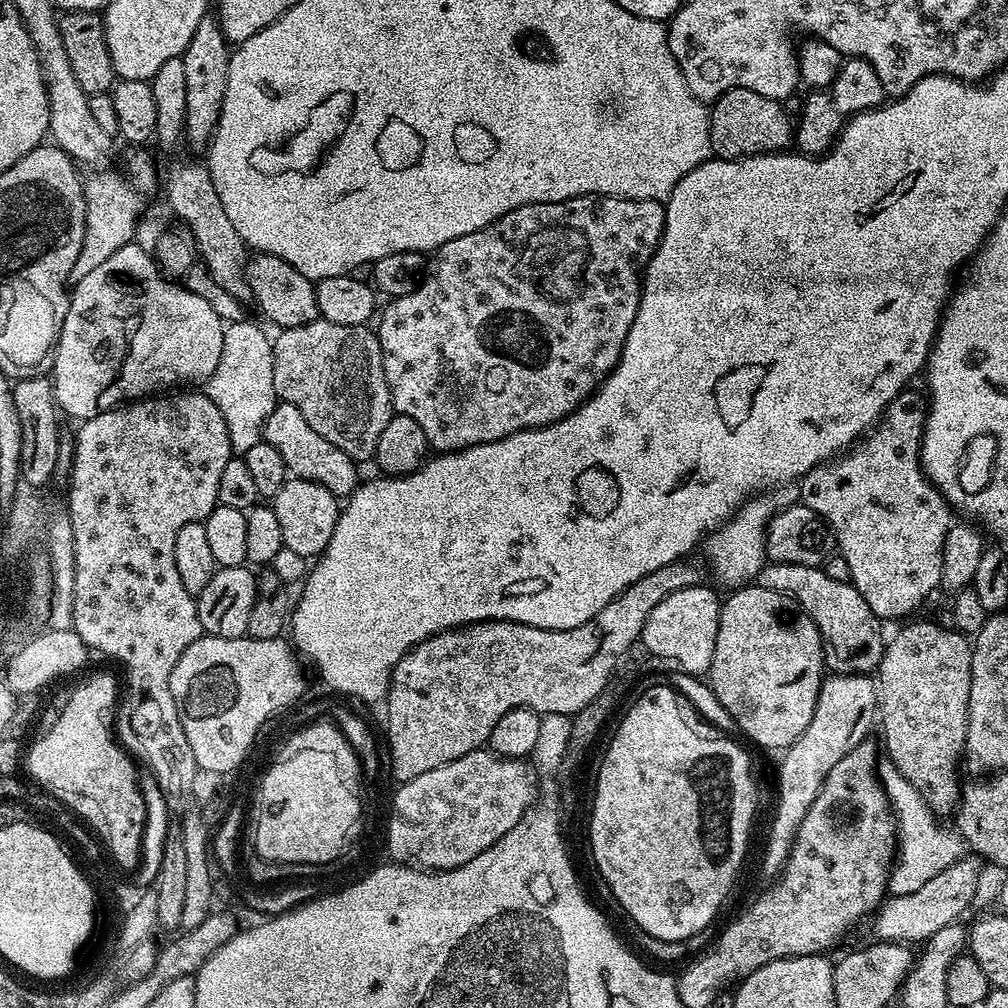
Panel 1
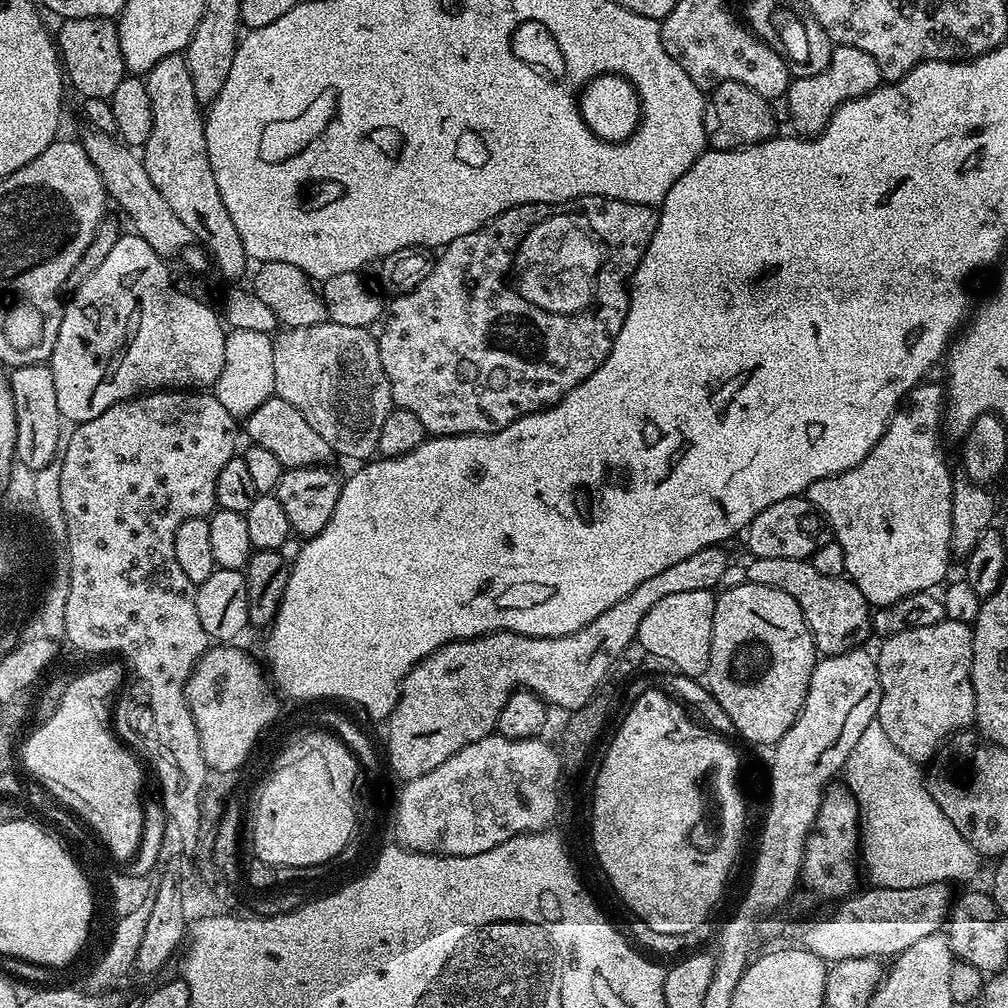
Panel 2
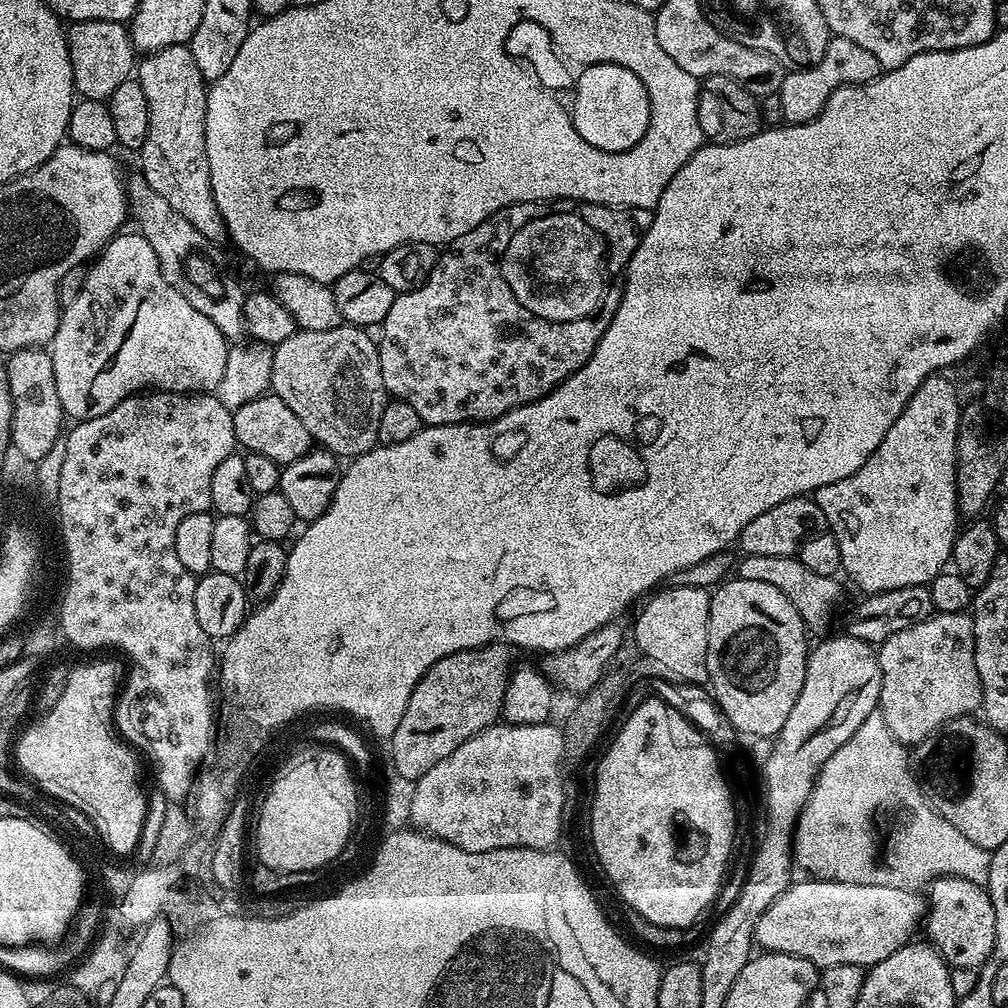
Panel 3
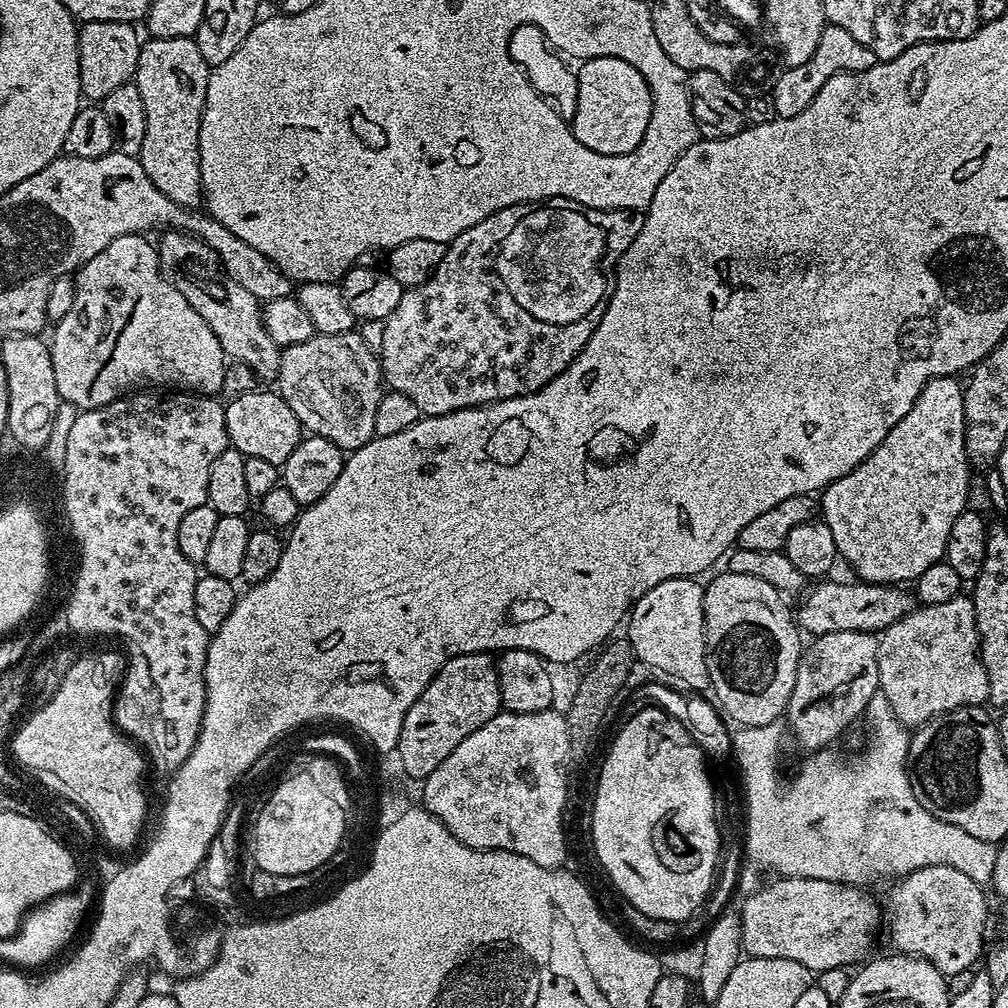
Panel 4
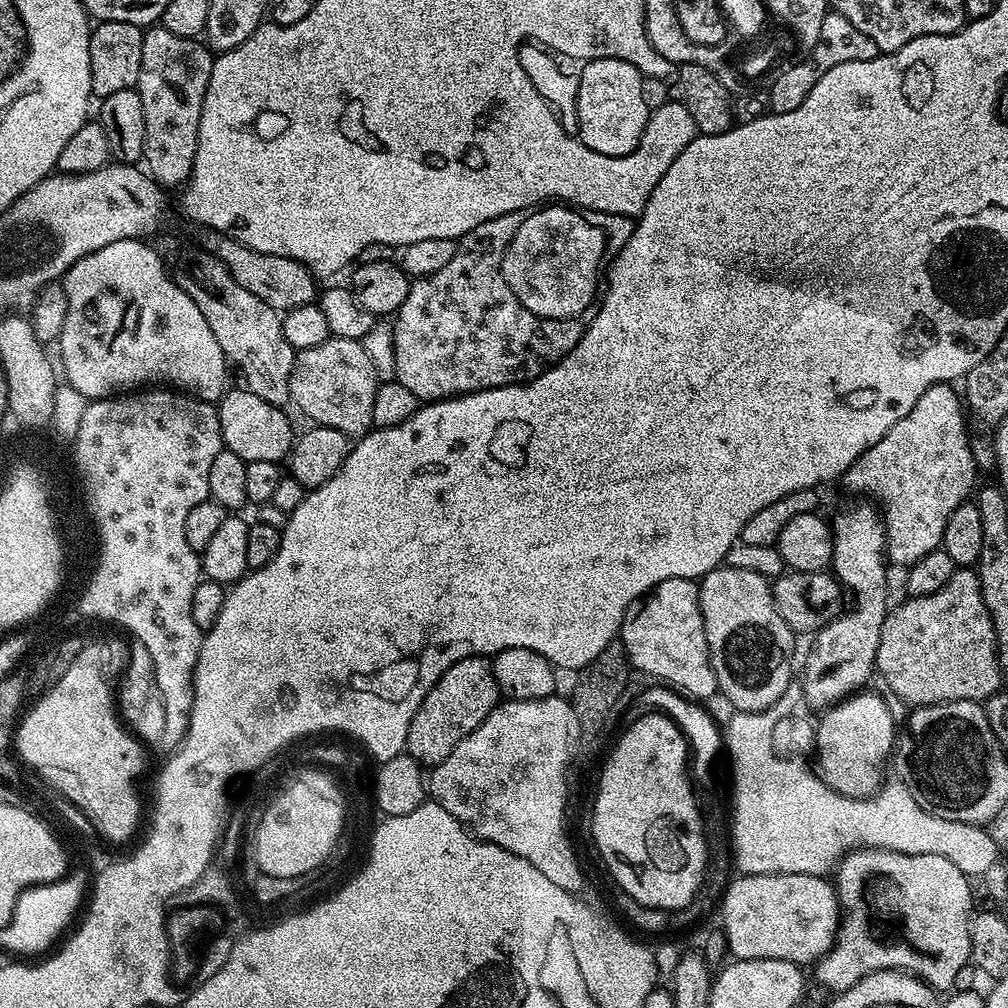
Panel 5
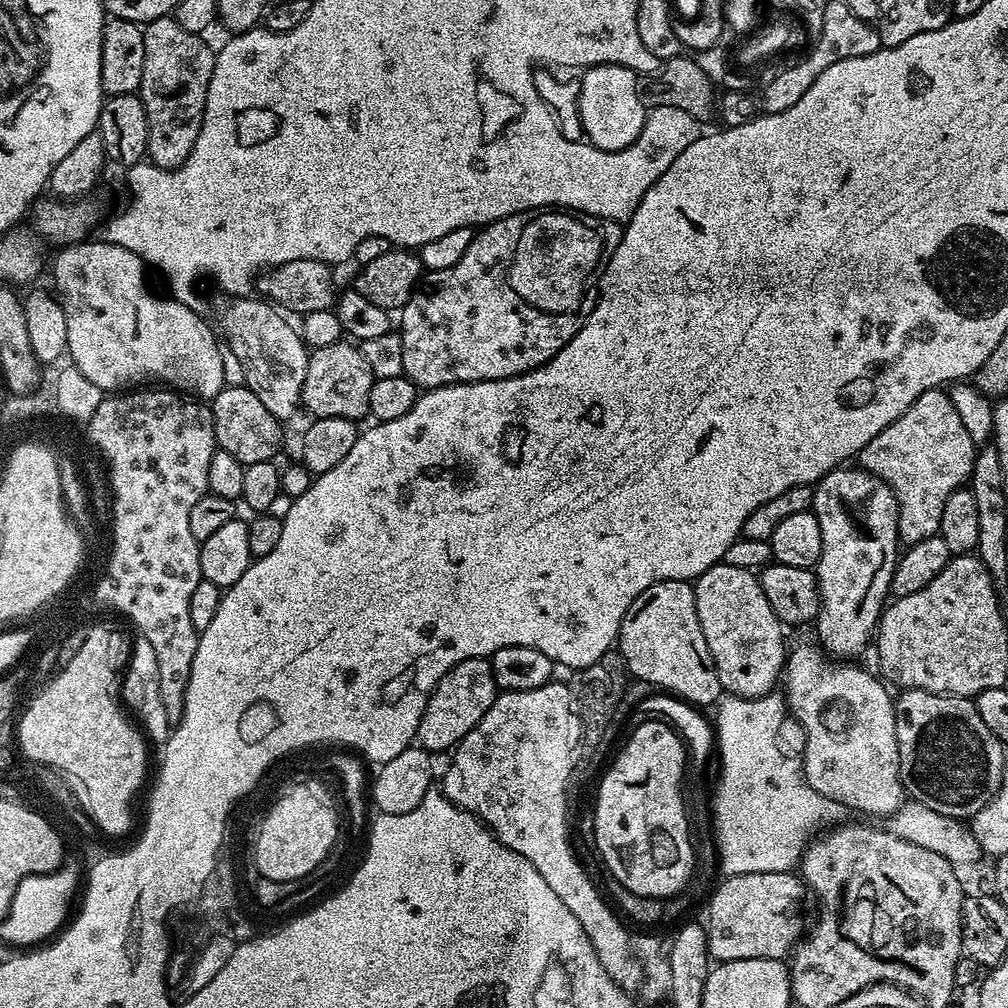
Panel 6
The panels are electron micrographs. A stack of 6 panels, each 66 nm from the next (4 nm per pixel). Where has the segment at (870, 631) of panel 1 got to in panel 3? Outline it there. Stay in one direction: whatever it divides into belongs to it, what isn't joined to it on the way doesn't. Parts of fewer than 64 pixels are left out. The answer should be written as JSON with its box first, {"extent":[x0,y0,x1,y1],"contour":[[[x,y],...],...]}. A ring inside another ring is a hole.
{"extent":[734,554,840,633],"contour":[[[778,554],[741,555],[734,572],[741,580],[766,582],[782,590],[782,594],[786,594],[786,598],[794,602],[798,614],[804,619],[805,629],[813,633],[829,631],[827,628],[832,624],[832,607],[840,600],[840,584],[836,576],[814,574],[814,570],[802,566],[802,562],[796,556],[779,556]]]}

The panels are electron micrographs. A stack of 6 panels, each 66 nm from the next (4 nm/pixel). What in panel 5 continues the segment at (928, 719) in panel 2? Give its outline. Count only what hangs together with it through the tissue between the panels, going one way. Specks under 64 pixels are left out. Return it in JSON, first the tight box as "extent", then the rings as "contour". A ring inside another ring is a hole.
{"extent":[876,566,1002,706],"contour":[[[968,566],[957,567],[950,582],[934,594],[913,596],[891,609],[884,618],[878,642],[876,672],[888,683],[888,688],[908,706],[941,704],[951,700],[983,702],[995,696],[1002,688],[1000,663],[996,657],[996,631],[988,617],[986,602],[982,598],[980,578]]]}

